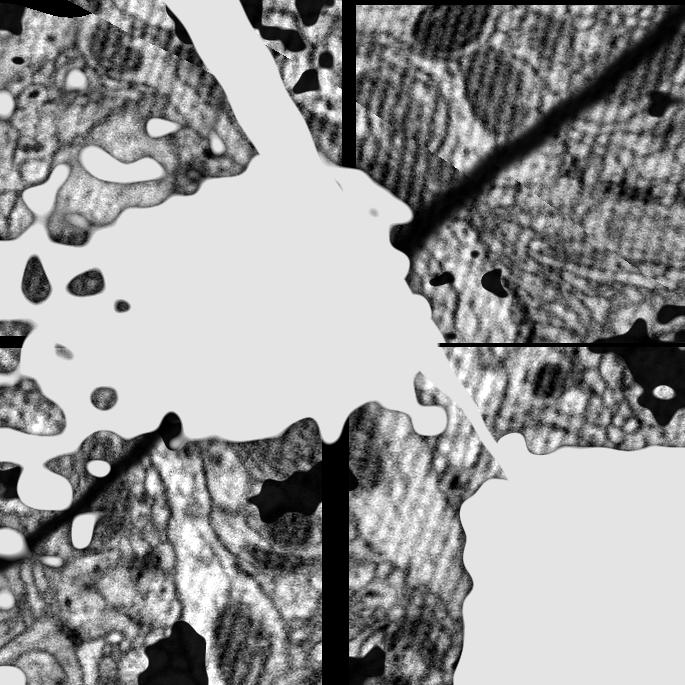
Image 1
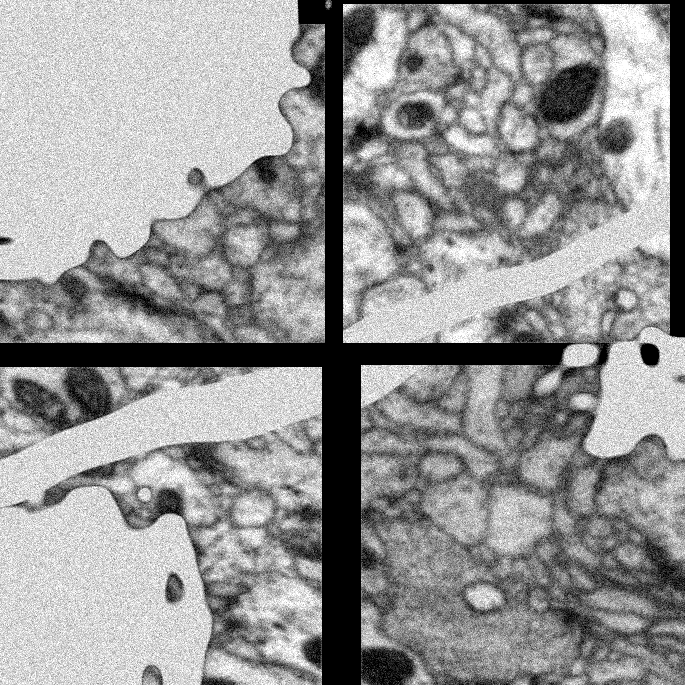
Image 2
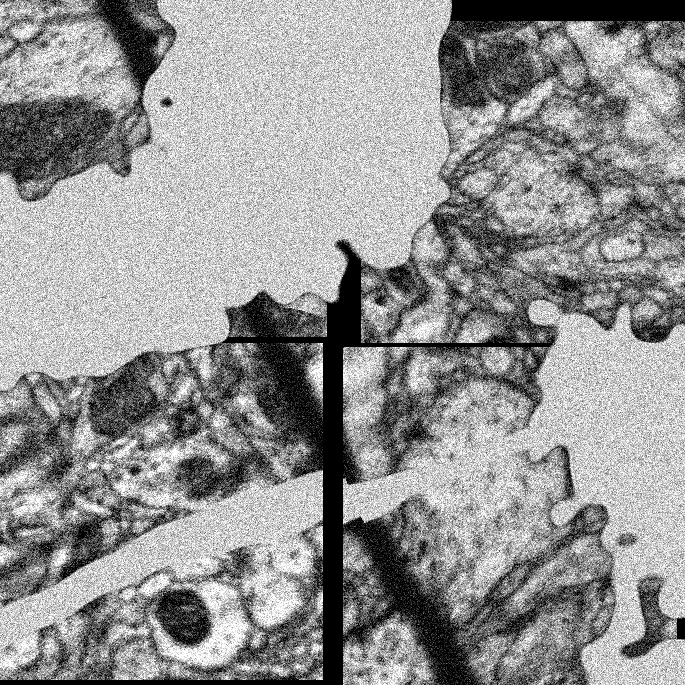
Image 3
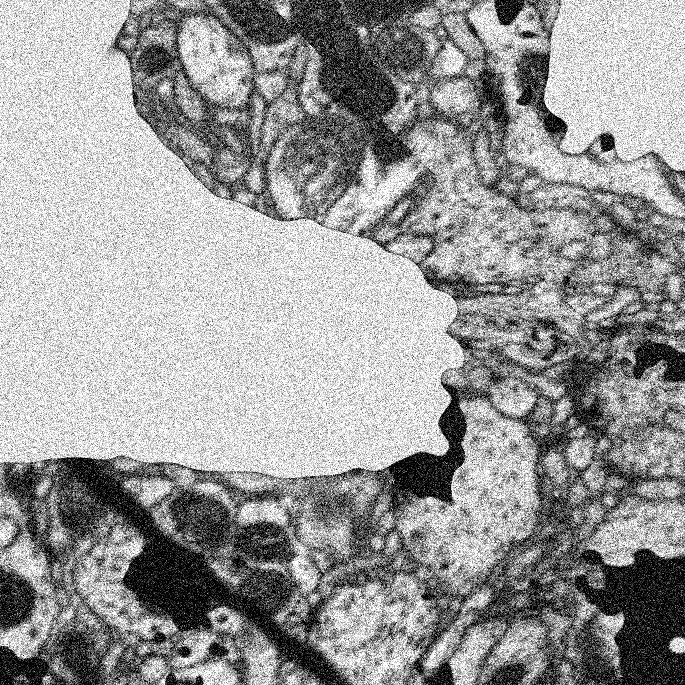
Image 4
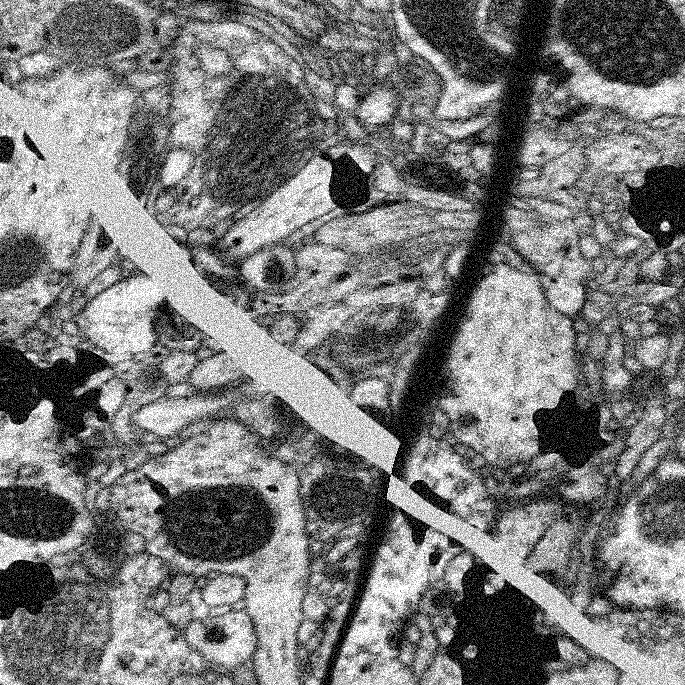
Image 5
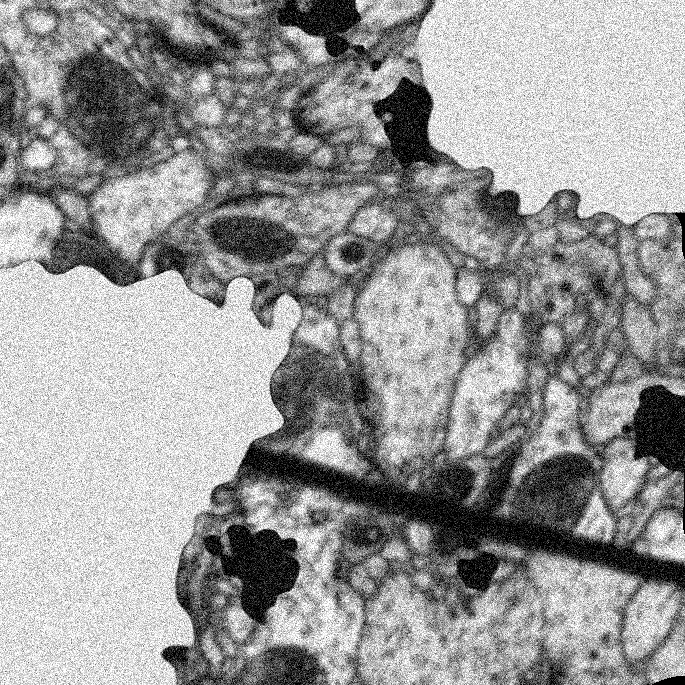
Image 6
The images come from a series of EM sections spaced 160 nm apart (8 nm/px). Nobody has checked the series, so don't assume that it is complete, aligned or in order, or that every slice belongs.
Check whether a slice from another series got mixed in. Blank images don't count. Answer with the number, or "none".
2

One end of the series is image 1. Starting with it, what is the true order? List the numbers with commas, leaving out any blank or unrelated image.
1, 3, 4, 5, 6

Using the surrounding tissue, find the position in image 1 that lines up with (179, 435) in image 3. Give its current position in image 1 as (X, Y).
(144, 553)

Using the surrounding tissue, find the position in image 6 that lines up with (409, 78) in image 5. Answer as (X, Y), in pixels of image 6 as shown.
(251, 59)

